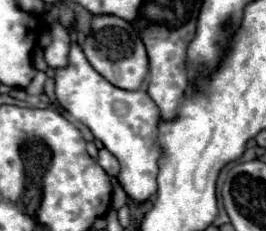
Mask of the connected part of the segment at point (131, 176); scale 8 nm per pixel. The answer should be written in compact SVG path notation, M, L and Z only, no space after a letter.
M72 45L68 67L56 71L56 99L58 103L80 123L84 123L96 139L120 161L118 181L126 195L142 205L156 193L158 161L162 157L162 147L158 145L158 121L156 105L146 91L124 91L108 83L98 71L92 69L84 57L80 45Z

